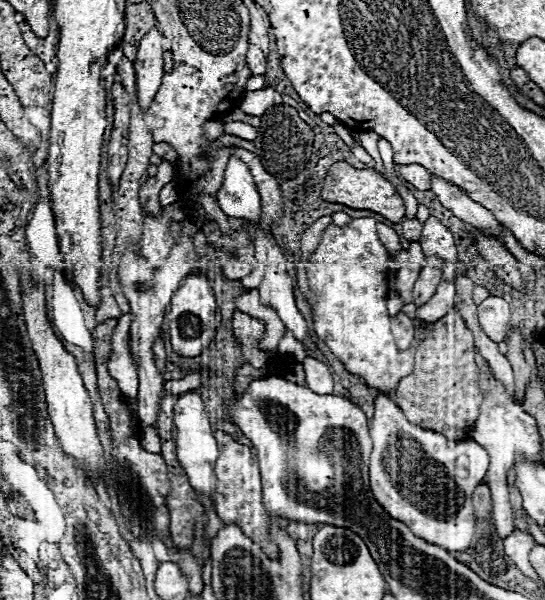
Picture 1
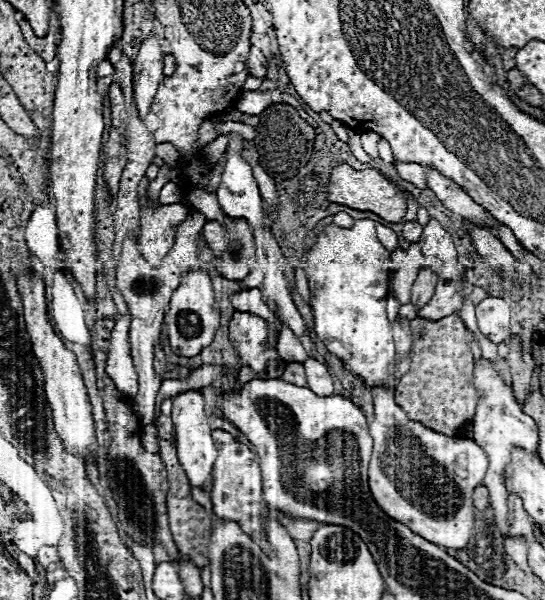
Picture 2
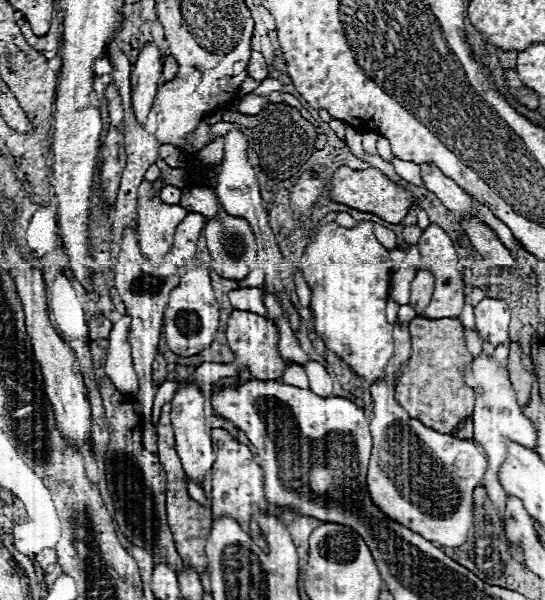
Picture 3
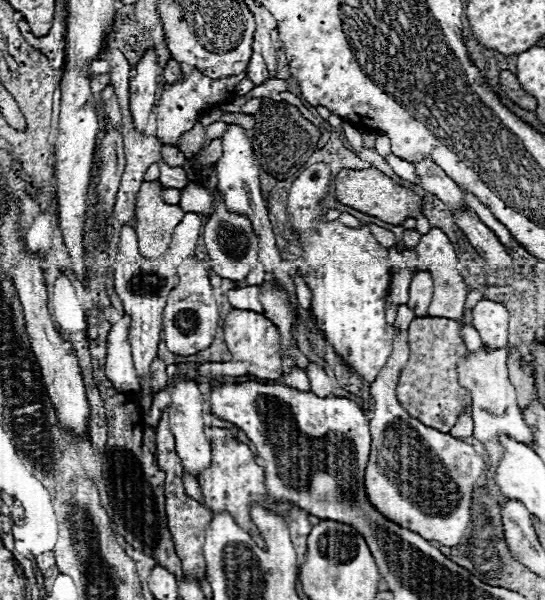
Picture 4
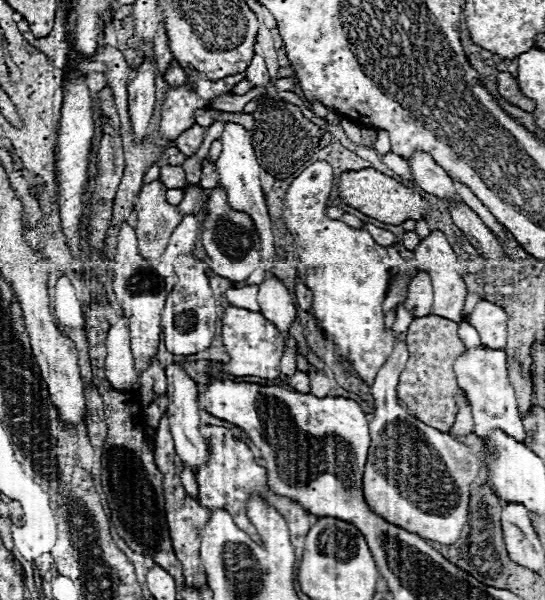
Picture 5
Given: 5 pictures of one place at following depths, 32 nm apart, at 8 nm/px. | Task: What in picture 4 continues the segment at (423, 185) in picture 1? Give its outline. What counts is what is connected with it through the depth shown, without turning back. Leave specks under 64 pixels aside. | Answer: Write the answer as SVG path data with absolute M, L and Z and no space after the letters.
M390 154L390 156L386 158L386 162L394 168L394 172L396 172L400 178L404 178L404 180L408 180L408 182L412 182L412 184L420 184L420 180L418 180L418 176L416 176L416 168L414 168L412 162L406 162L406 160L402 160L402 158L394 156L394 154Z

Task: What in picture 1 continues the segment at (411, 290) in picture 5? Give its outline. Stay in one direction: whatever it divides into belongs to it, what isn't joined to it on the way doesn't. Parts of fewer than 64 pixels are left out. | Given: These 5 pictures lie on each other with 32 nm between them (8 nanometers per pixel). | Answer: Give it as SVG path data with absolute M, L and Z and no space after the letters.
M426 264L426 266L422 268L422 272L420 272L416 284L414 284L414 304L416 304L416 306L426 304L426 302L434 296L436 286L440 284L440 280L442 280L440 268Z

